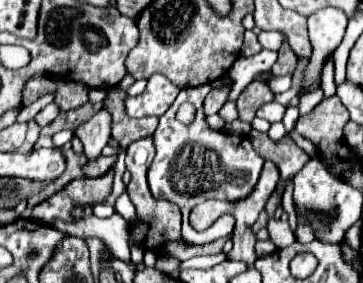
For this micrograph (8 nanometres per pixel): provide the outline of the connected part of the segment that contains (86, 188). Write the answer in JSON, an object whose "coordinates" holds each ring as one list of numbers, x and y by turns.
{"coordinates":[[113,170,101,178,79,178,65,186,61,192,51,196,33,208,33,220,39,224,53,224,53,220,73,222,73,210,85,204,101,204,107,200,113,188]]}

